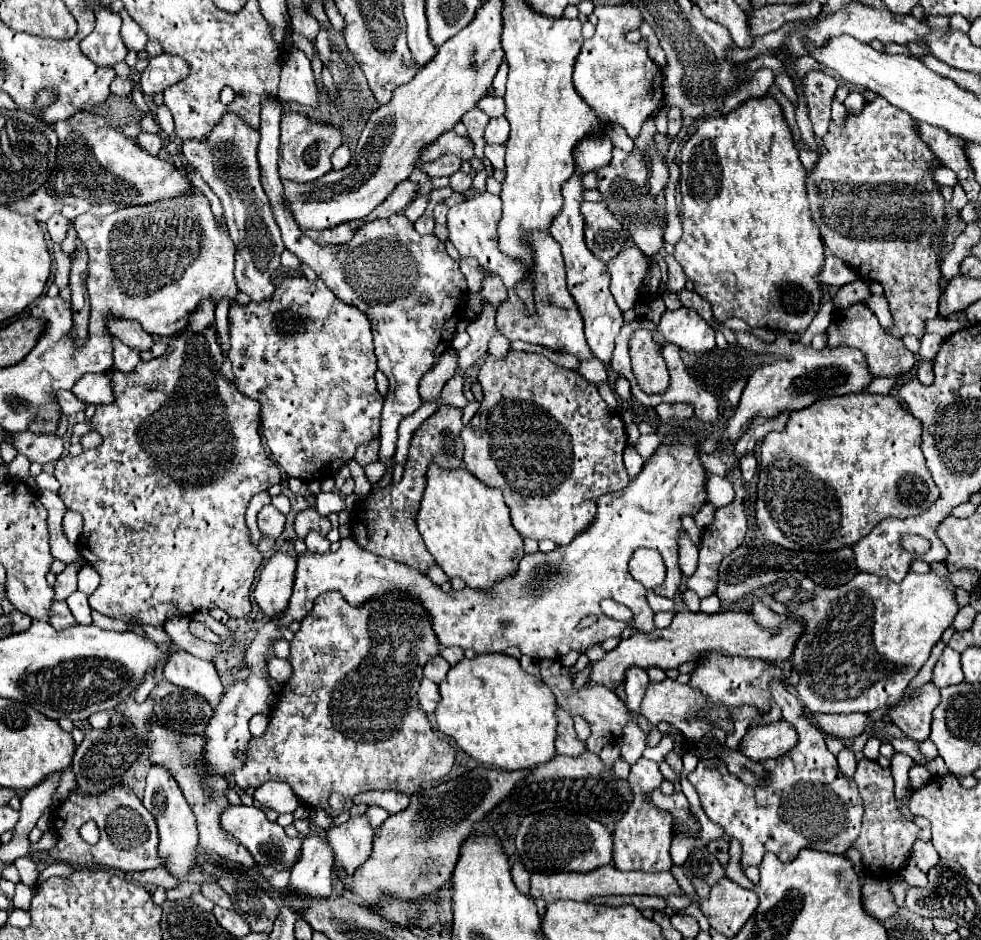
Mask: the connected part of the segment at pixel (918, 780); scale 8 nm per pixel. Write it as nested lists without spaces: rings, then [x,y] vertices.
[[[914,764],[914,766],[910,768],[910,784],[912,784],[914,790],[922,788],[930,778],[932,778],[932,774],[930,774],[926,768],[922,768],[920,764]]]

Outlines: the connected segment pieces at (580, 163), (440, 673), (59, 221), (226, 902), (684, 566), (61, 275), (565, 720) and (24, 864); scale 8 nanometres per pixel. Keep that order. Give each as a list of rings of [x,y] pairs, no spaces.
[[[606,134],[588,136],[574,148],[574,164],[580,174],[588,174],[612,160],[612,142]]]
[[[438,654],[438,656],[434,656],[434,658],[430,658],[430,660],[426,662],[426,666],[424,666],[424,676],[438,684],[438,682],[442,682],[442,680],[446,678],[448,670],[450,670],[450,664]]]
[[[54,214],[48,222],[46,222],[46,230],[50,234],[50,238],[54,242],[62,242],[64,236],[66,236],[66,230],[68,230],[68,220],[62,216],[62,214]]]
[[[204,882],[204,884],[202,884],[202,894],[204,894],[206,898],[210,898],[214,904],[222,906],[222,908],[232,908],[230,896],[228,896],[216,882]]]
[[[680,532],[678,548],[680,548],[680,570],[686,576],[692,576],[696,566],[698,566],[698,548],[696,548],[696,544],[690,540],[690,536],[686,532]]]
[[[54,244],[52,252],[54,252],[54,260],[56,260],[56,278],[54,278],[54,282],[58,284],[58,288],[62,288],[62,286],[68,284],[68,276],[70,276],[70,258],[68,258],[68,254],[62,252],[62,248],[60,248],[58,244]]]
[[[562,706],[556,708],[556,720],[558,720],[558,728],[556,728],[558,730],[556,752],[558,754],[566,754],[566,756],[578,756],[578,754],[582,754],[586,750],[584,742],[580,742],[576,738],[572,716]]]
[[[26,857],[18,858],[14,865],[18,870],[21,882],[29,887],[32,887],[38,876],[37,859],[29,859]]]

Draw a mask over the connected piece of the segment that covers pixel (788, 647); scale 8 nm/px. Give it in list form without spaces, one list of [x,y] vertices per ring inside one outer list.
[[[734,610],[718,612],[718,614],[680,612],[674,616],[668,628],[662,628],[662,630],[656,628],[650,634],[634,634],[626,640],[620,640],[620,644],[614,650],[606,652],[602,660],[592,664],[586,686],[602,684],[604,688],[618,692],[618,686],[624,684],[626,668],[640,666],[648,670],[650,666],[658,666],[662,670],[670,670],[710,652],[716,652],[722,656],[746,656],[746,658],[760,658],[760,660],[788,660],[800,632],[802,632],[802,626],[790,618],[780,628],[768,630],[758,626],[754,618],[746,612],[734,612]]]

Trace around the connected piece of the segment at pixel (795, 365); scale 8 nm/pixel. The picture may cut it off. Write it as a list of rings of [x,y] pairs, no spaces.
[[[796,344],[796,356],[786,362],[772,362],[766,364],[758,370],[752,372],[748,378],[748,384],[742,392],[740,404],[734,410],[734,416],[728,420],[726,430],[722,432],[720,448],[730,450],[736,440],[746,432],[750,422],[754,418],[774,418],[780,414],[792,414],[796,410],[802,410],[816,400],[824,396],[842,396],[850,392],[862,392],[870,384],[872,376],[866,368],[866,360],[860,350],[854,348],[824,348],[824,350],[814,350],[810,346]]]

